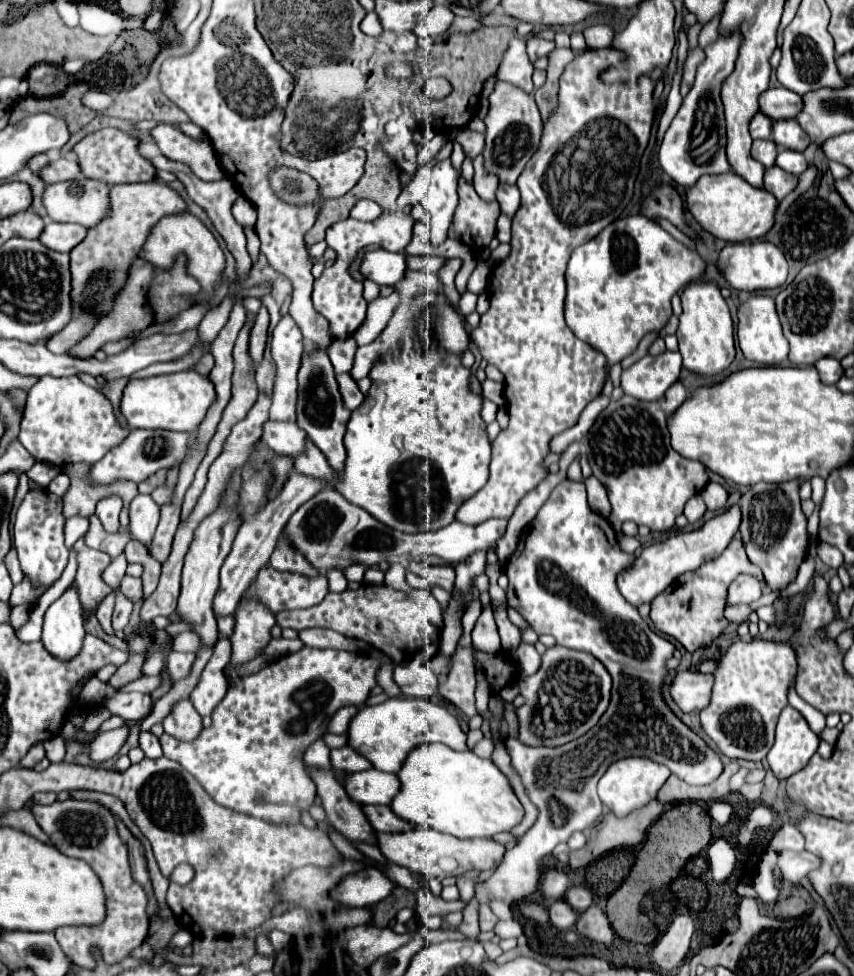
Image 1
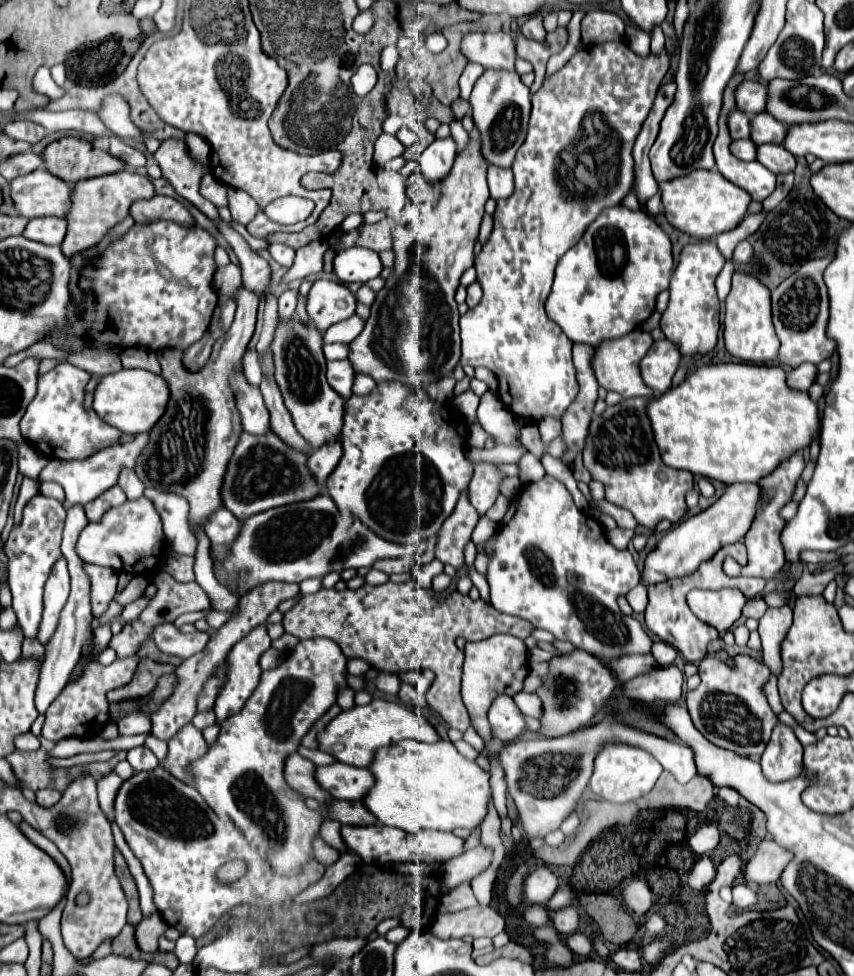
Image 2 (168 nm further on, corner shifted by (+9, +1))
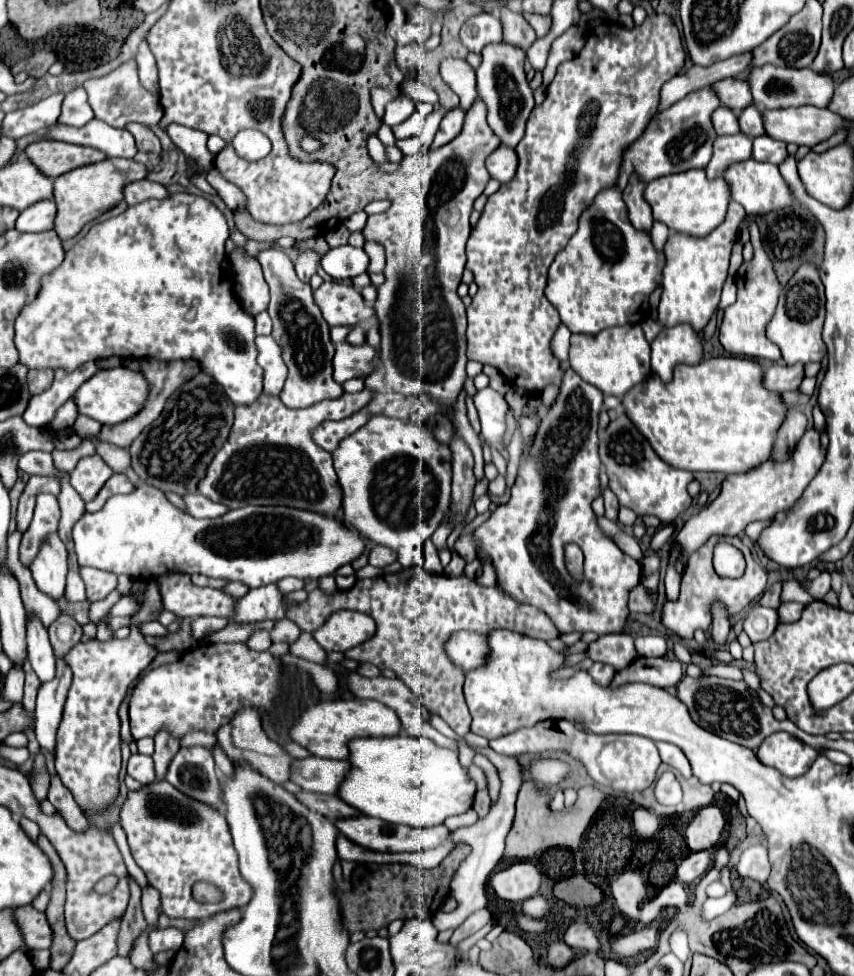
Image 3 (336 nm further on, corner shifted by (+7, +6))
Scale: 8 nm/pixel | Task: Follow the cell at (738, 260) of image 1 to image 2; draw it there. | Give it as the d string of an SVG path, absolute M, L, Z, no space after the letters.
M744 240L744 242L740 242L740 244L736 246L736 250L734 250L734 262L738 262L738 264L752 262L752 256L754 256L752 246L750 246L746 240Z

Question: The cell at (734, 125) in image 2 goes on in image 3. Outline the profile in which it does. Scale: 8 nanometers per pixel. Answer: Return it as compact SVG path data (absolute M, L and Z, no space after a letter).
M720 107L716 109L716 113L712 115L712 123L714 123L714 129L718 135L736 135L740 133L740 123L738 123L738 117L732 109L728 107Z

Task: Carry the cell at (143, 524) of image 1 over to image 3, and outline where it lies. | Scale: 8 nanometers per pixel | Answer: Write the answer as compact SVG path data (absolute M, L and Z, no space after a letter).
M96 443L96 453L108 463L108 467L114 473L126 473L126 469L130 469L130 453L128 449L122 449L118 445L112 443Z

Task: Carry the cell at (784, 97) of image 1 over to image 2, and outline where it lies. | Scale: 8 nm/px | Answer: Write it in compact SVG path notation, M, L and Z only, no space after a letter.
M744 80L736 86L734 90L736 94L736 108L742 110L746 116L750 114L758 114L764 110L766 106L766 88L760 82L752 82L752 80Z

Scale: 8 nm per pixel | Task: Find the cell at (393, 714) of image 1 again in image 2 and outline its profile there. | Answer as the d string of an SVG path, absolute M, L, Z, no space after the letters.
M372 700L366 706L354 706L350 710L342 710L332 722L328 722L322 728L322 734L318 734L318 750L332 754L338 762L352 764L358 768L368 768L370 760L374 758L374 752L380 746L394 744L404 738L414 738L418 742L438 742L436 730L422 720L412 708L396 704L396 702L386 702L386 700Z

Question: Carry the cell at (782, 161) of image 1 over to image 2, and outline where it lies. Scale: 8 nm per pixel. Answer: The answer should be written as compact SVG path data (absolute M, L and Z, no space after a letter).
M762 144L762 146L758 146L756 160L774 174L794 172L794 166L796 166L796 158L780 144Z

